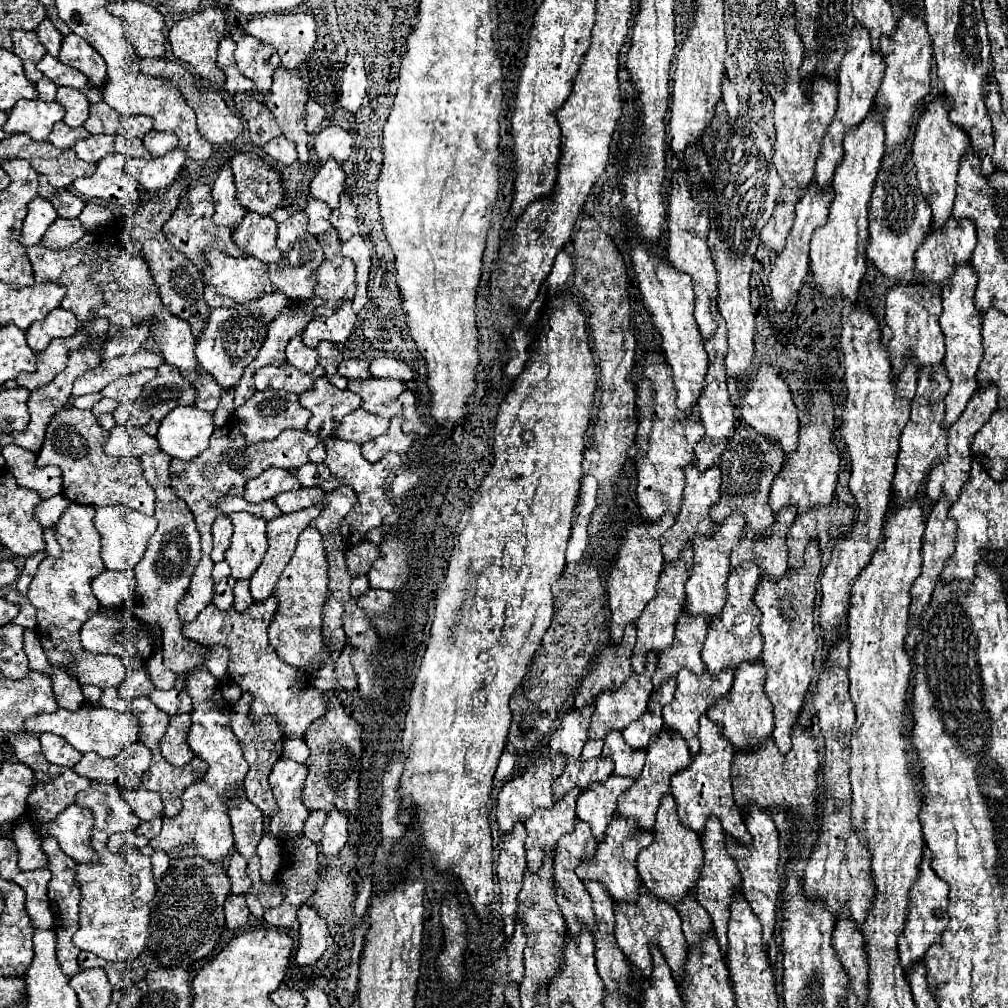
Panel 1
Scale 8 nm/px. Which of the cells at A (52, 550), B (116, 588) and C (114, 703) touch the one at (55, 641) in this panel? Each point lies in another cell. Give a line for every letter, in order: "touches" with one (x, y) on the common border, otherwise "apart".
A: touches (58, 543)
B: touches (93, 591)
C: touches (110, 686)

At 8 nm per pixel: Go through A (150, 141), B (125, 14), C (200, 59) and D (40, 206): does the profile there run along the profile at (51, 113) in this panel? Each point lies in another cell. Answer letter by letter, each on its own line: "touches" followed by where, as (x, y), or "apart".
A: apart
B: apart
C: apart
D: apart

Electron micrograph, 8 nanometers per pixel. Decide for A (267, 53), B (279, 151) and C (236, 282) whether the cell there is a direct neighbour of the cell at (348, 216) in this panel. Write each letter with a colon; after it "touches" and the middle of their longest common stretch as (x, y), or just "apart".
A: apart
B: apart
C: apart

